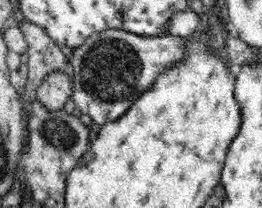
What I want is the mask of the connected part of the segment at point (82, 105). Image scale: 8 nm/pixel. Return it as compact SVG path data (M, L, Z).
M109 29L92 34L68 58L74 100L82 114L103 126L117 120L155 82L157 74L183 60L185 37L139 36L125 30Z

